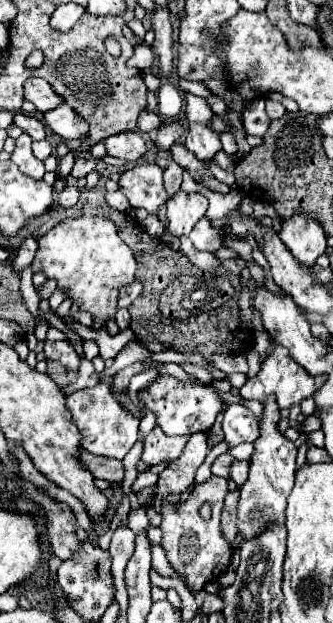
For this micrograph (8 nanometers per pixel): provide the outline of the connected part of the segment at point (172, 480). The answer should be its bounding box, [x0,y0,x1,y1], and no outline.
[144,434,208,508]

